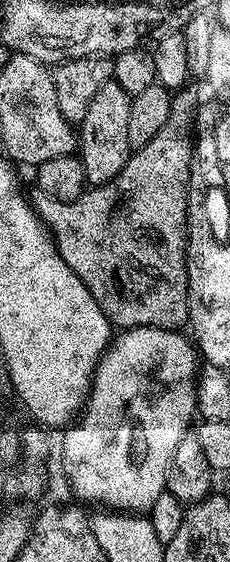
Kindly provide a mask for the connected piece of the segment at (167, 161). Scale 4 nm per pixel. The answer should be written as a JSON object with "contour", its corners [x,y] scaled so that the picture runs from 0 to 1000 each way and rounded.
{"contour":[[[800,157],[770,160],[791,160],[791,164],[757,162],[748,165],[743,205],[726,210],[726,224],[709,224],[709,231],[691,231],[691,238],[674,238],[674,246],[657,246],[657,253],[639,253],[639,260],[591,265],[535,295],[535,302],[517,302],[517,310],[500,317],[483,317],[461,327],[391,333],[357,342],[343,352],[322,356],[226,356],[217,349],[183,347],[165,347],[161,356],[152,356],[165,383],[196,393],[213,411],[226,413],[230,427],[248,432],[248,443],[274,459],[274,466],[291,473],[309,473],[309,480],[326,480],[326,488],[378,509],[378,516],[396,516],[413,537],[457,553],[457,562],[474,568],[478,578],[526,587],[552,584],[743,584],[787,587],[822,573],[822,539],[813,537],[822,489],[804,472],[804,436],[817,423],[822,311],[830,310],[843,251],[830,244],[822,246],[817,221],[835,222],[843,219],[865,173],[830,158]]]}

